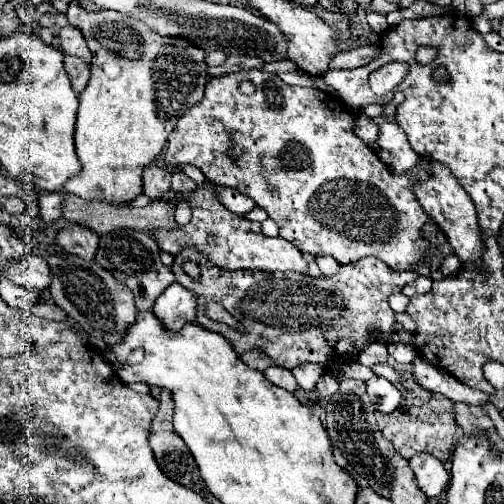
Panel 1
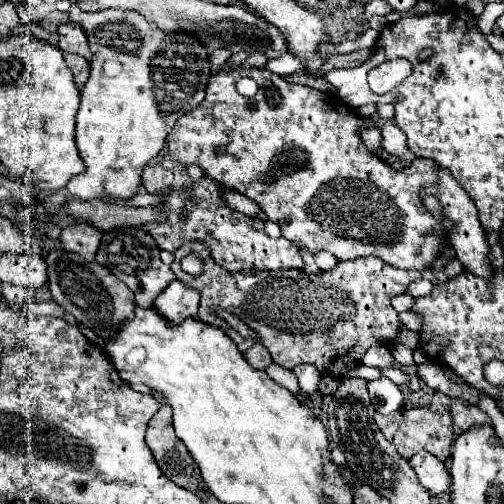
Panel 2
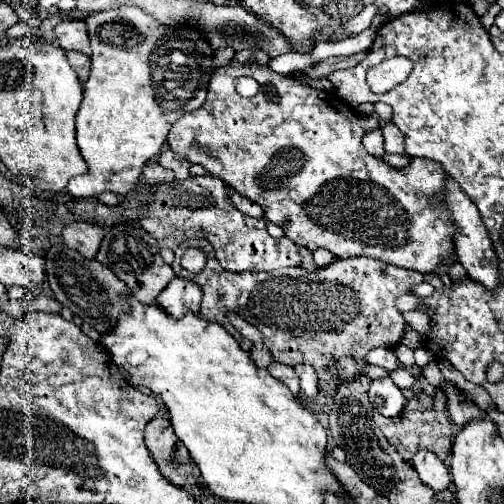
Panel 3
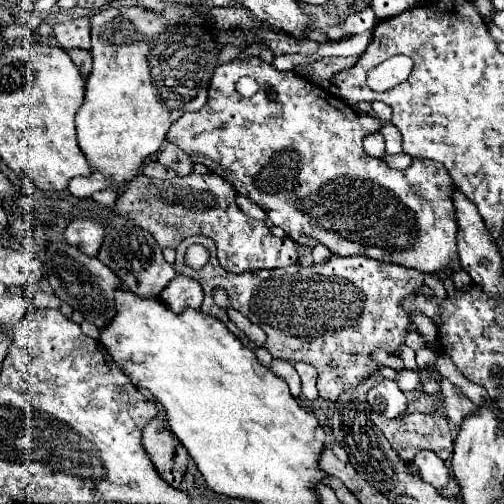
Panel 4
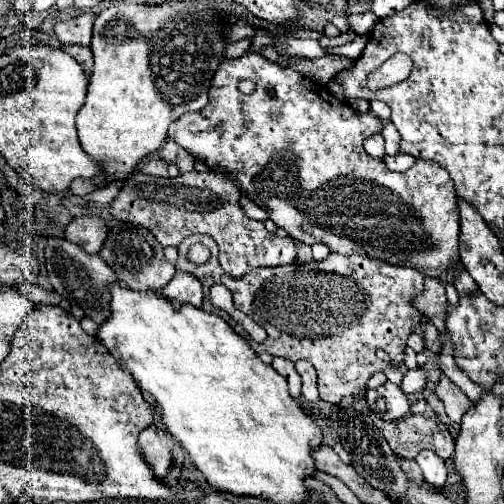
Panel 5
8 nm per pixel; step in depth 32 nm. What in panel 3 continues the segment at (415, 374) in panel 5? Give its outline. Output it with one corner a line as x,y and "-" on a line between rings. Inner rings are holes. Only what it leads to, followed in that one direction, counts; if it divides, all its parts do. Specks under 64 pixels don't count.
396,368
396,370
388,372
388,376
390,376
390,378
394,380
394,384
400,386
402,390
412,388
412,384
414,384
414,376
412,376
408,370
404,370
404,368

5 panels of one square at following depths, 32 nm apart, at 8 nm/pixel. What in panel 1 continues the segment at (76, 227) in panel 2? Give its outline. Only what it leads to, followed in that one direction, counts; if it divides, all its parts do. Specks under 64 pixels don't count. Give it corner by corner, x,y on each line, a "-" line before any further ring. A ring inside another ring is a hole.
68,224
58,230
56,234
56,244
66,252
80,256
82,260
94,260
96,248
98,248
100,236
90,232
88,228
80,228
78,224

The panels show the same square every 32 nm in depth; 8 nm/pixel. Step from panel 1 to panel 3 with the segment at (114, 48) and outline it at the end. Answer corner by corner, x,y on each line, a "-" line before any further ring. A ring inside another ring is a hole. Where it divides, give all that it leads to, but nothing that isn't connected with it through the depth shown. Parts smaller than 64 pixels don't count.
116,8
74,18
82,18
86,22
92,48
92,70
84,84
82,104
76,114
76,140
80,154
88,164
88,172
74,176
66,188
79,199
94,198
103,192
124,198
132,188
136,188
136,180
140,178
144,164
160,154
172,124
186,110
196,110
204,104
206,88
214,72
214,52
210,44
202,40
198,30
182,26
174,30
164,28
138,8

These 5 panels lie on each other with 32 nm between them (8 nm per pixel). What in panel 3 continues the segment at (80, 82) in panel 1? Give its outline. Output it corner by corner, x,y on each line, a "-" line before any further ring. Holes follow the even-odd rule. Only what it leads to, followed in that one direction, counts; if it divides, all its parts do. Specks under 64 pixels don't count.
66,52
66,58
68,58
68,62
72,62
72,68
76,70
80,82
86,82
88,74
90,74
90,58
80,52

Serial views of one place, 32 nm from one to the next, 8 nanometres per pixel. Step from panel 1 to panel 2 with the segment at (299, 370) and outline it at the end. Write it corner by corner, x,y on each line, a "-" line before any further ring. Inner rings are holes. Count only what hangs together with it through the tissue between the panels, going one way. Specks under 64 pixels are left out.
300,364
292,372
296,374
302,392
316,392
318,390
320,372
316,372
316,368
312,368
312,364

